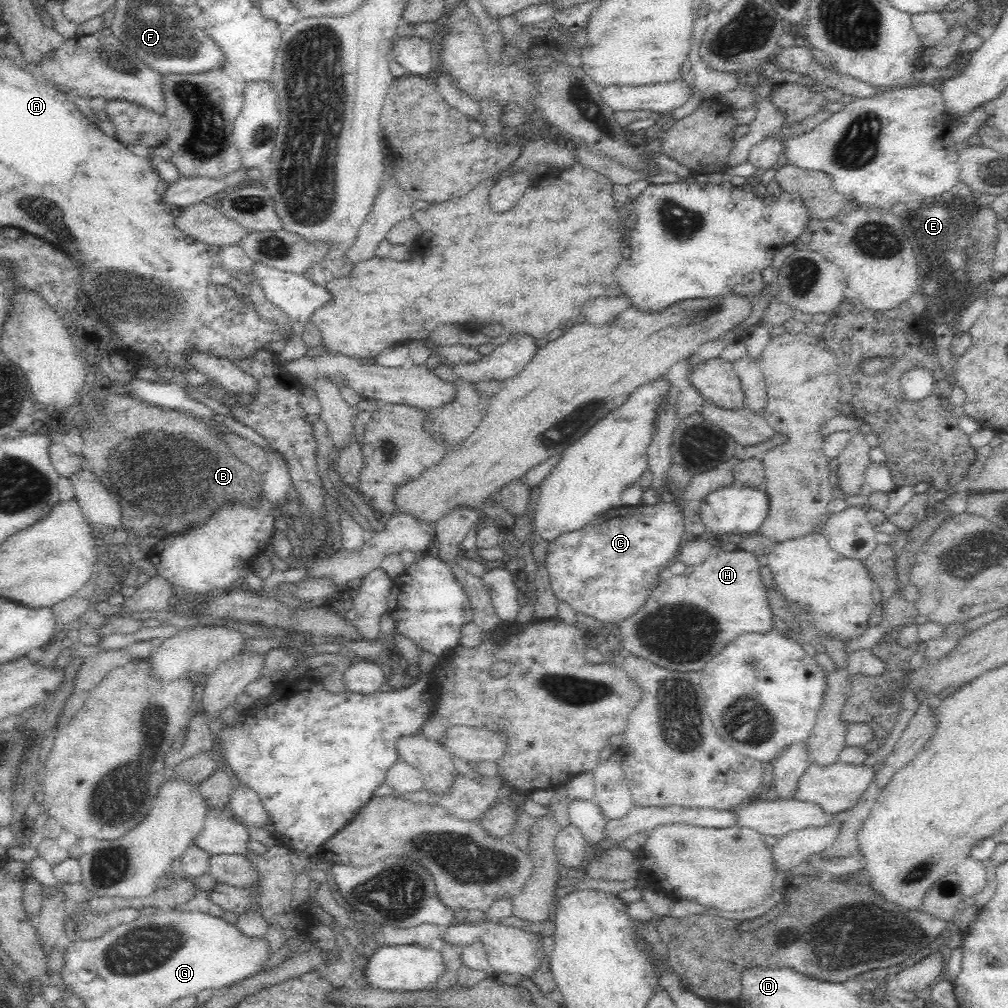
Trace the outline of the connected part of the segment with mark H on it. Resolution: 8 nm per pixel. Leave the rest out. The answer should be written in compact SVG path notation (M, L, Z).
M711 546L709 556L702 564L688 566L679 575L667 574L660 578L659 583L650 591L650 600L646 600L646 606L619 624L622 636L621 651L649 660L671 671L690 672L690 670L702 670L716 654L724 650L728 642L732 642L740 634L746 632L766 634L774 631L772 630L774 614L768 603L767 588L760 580L760 566L757 556L744 549L724 551L718 546Z

